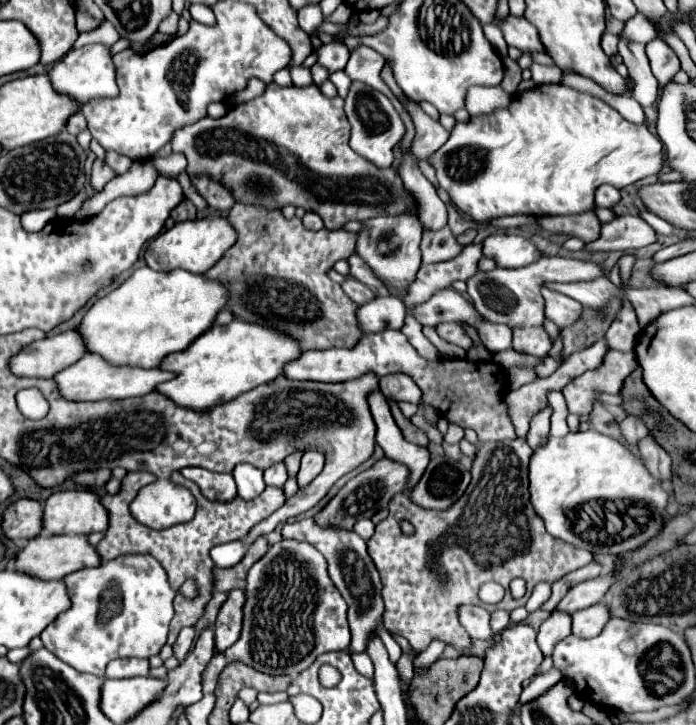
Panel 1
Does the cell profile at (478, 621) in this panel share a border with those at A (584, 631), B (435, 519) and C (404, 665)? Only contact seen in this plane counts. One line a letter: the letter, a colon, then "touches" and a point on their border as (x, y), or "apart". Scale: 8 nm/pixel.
A: apart
B: touches (459, 620)
C: apart

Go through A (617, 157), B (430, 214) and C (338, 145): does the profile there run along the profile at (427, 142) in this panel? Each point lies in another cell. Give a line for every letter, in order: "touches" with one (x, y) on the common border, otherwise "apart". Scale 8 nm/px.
A: touches (441, 146)
B: touches (415, 155)
C: apart

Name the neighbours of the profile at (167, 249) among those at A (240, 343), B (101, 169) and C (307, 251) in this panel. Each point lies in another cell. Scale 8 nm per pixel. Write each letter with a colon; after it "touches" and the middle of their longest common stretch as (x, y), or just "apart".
A: apart
B: apart
C: touches (227, 248)

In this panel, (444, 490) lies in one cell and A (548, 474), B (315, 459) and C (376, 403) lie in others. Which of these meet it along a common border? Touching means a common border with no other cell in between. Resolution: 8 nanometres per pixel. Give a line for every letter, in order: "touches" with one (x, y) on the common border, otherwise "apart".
A: apart
B: apart
C: touches (421, 475)

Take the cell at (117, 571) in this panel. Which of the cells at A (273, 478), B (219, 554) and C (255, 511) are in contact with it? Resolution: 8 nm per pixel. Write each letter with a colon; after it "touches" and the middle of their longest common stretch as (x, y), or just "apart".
A: apart
B: apart
C: touches (166, 578)

